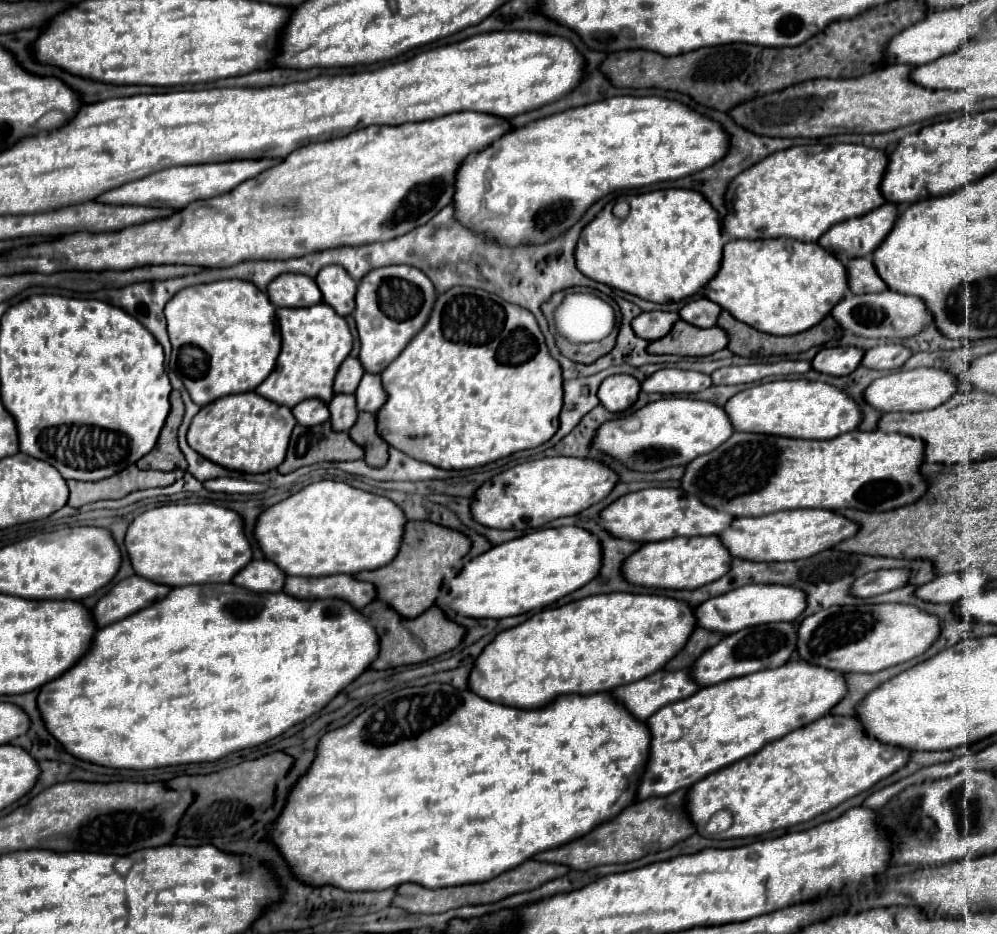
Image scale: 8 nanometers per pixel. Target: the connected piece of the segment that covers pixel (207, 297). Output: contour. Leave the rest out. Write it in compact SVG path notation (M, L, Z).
M229 279L185 287L165 305L165 319L173 347L169 367L199 407L231 393L253 391L275 367L281 349L275 307L253 283Z

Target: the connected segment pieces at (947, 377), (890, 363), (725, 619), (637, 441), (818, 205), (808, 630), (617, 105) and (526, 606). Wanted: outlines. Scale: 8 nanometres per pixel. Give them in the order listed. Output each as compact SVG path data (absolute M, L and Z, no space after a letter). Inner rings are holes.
M919 367L919 369L909 369L909 371L897 371L885 377L875 379L867 391L865 391L865 401L871 403L879 411L927 411L943 405L949 401L955 393L959 391L959 379L943 369L933 369L933 367Z
M887 343L887 345L877 345L865 353L865 359L861 365L869 369L881 369L881 371L893 371L903 367L903 363L911 357L911 349L897 345L897 343Z
M751 583L745 587L737 587L725 595L719 595L717 599L707 599L695 611L697 611L699 627L711 629L711 631L721 631L721 633L729 635L729 633L737 633L745 627L755 627L755 625L763 625L763 623L795 621L805 611L805 607L807 607L805 591L801 591L793 585Z
M669 397L647 403L643 409L627 417L603 423L593 439L593 447L619 459L629 469L659 471L661 467L687 465L693 459L723 445L731 435L733 423L723 407L711 401L697 403L697 399Z
M797 145L777 151L729 183L723 197L729 211L721 221L721 231L731 239L789 237L815 243L831 225L885 203L879 191L885 167L887 155L865 145ZM735 207L737 211L733 211Z
M909 603L835 605L801 621L797 651L801 659L821 667L835 667L843 673L877 673L923 655L939 639L941 631L943 623L937 615Z
M623 95L623 97L609 97L597 103L589 103L583 107L575 107L575 109L567 109L563 113L557 115L549 115L545 119L537 119L525 127L517 127L511 133L503 135L499 141L495 141L491 147L487 147L481 153L475 153L473 157L469 157L463 167L459 167L457 173L457 183L455 183L455 209L457 209L457 219L463 225L469 225L473 231L485 233L489 239L497 239L499 243L505 245L519 245L519 243L545 243L551 237L557 237L557 233L567 231L571 225L575 225L579 221L579 217L589 209L591 203L595 203L597 199L605 197L607 193L613 191L625 191L625 189L637 189L637 187L647 187L653 183L661 183L661 181L675 181L687 175L693 175L705 167L711 167L713 163L717 163L719 159L723 159L731 149L731 135L723 129L721 123L713 121L711 117L705 117L701 113L697 113L695 109L691 109L689 105L677 101L677 99L667 99L667 97L631 97L631 95Z
M567 525L539 529L519 539L495 545L469 561L451 581L451 607L467 617L503 619L543 609L593 581L601 571L601 543L587 529Z

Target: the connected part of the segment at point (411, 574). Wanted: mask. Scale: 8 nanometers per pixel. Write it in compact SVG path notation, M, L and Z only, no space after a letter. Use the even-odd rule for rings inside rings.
M409 521L397 557L385 567L357 573L355 579L375 583L379 599L389 603L399 615L413 619L425 613L435 603L445 573L453 569L469 553L469 549L471 549L471 539L457 529L449 529L433 521Z

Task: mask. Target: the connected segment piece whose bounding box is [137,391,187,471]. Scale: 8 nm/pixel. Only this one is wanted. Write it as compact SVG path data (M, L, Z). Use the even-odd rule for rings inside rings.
M173 391L171 393L171 411L169 411L169 417L165 421L165 427L159 435L155 449L137 461L137 465L141 469L157 469L157 471L175 471L175 469L185 471L187 469L187 461L177 445L177 429L181 425L181 419L183 419L181 393Z

